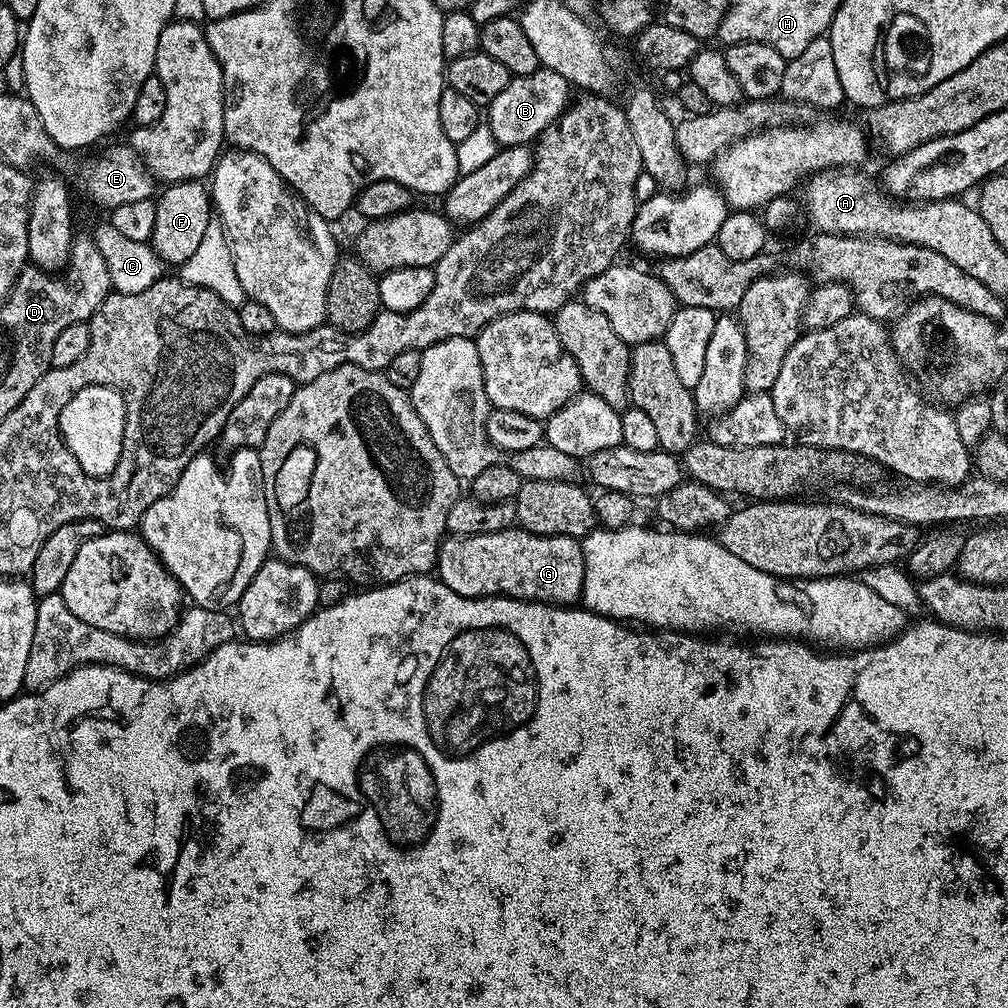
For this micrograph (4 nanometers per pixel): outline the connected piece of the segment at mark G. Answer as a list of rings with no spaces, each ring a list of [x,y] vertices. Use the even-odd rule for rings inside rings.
[[[519,526],[477,536],[449,535],[436,551],[435,575],[459,596],[509,596],[515,600],[536,600],[539,604],[572,606],[581,599],[584,559],[580,540],[570,536],[539,536]]]

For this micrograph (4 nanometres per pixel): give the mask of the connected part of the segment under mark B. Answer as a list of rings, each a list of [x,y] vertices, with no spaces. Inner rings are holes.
[[[549,68],[534,70],[534,74],[512,76],[506,90],[486,106],[486,123],[500,148],[513,148],[519,144],[531,145],[539,141],[546,129],[553,127],[573,99],[574,89]]]

